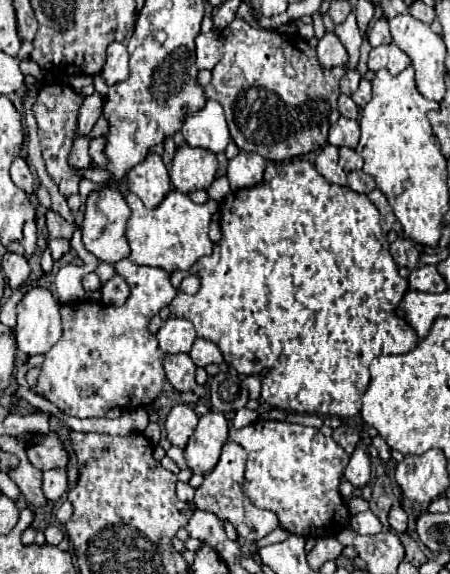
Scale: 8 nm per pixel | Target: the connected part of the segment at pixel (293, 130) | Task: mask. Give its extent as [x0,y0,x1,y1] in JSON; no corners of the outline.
[205,18,345,162]

